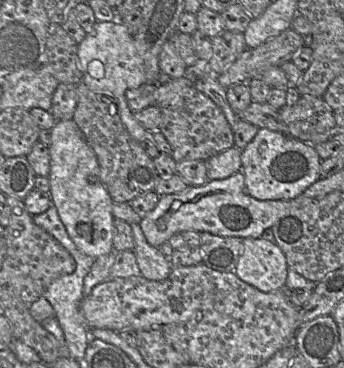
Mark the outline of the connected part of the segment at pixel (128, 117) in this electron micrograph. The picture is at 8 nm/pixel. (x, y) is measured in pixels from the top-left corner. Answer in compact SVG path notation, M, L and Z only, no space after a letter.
M96 20L92 31L78 44L78 58L82 82L94 93L109 97L117 105L122 123L130 135L138 142L150 135L151 133L134 117L134 112L129 108L126 99L127 90L138 88L148 82L134 36L126 25Z

